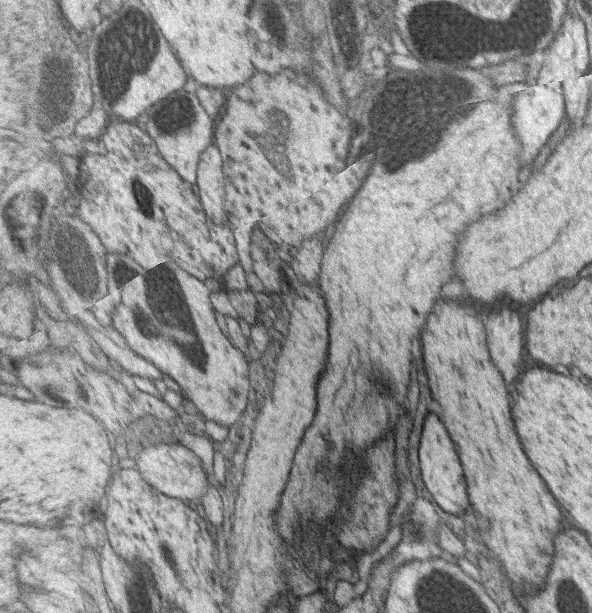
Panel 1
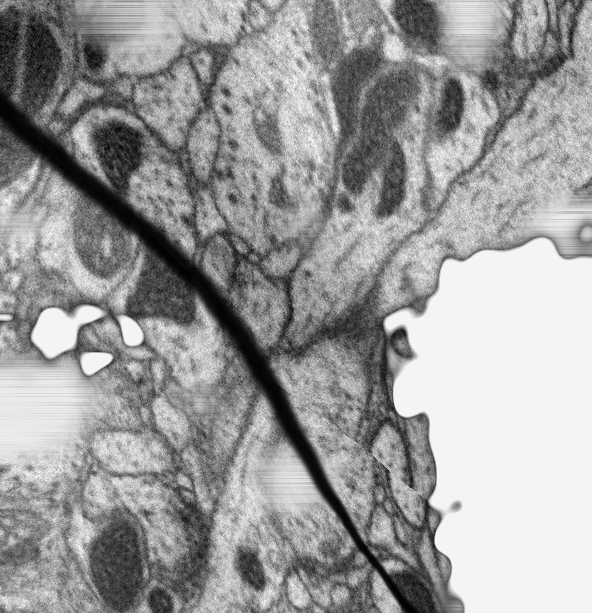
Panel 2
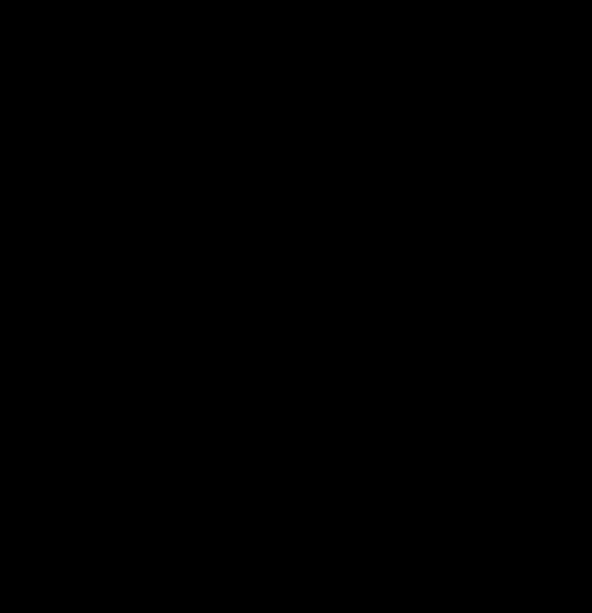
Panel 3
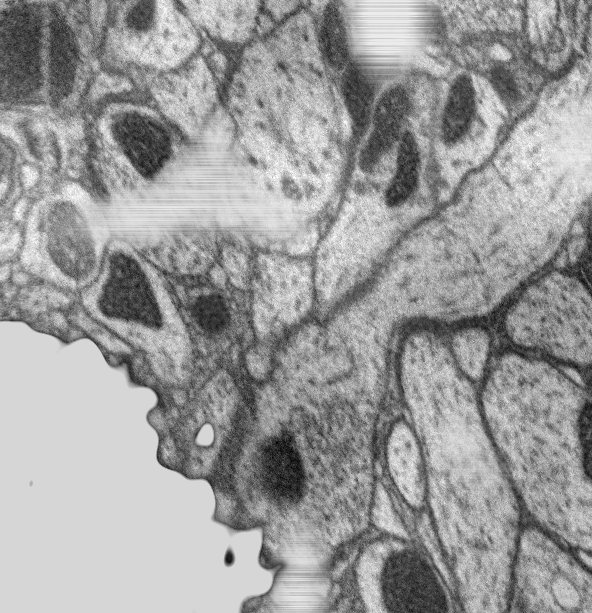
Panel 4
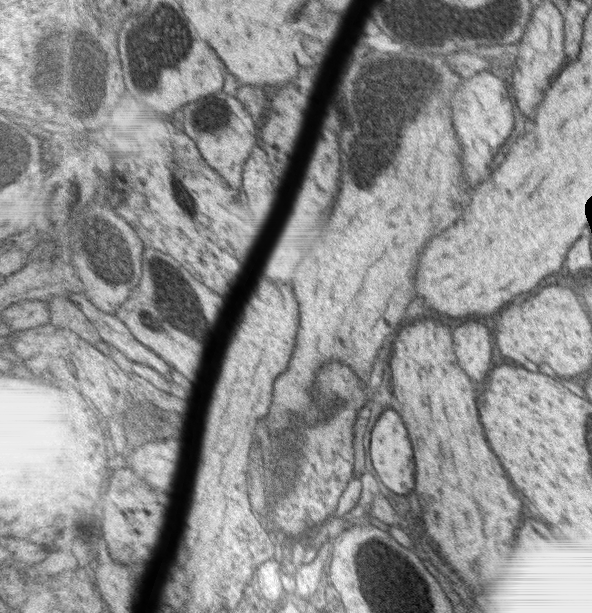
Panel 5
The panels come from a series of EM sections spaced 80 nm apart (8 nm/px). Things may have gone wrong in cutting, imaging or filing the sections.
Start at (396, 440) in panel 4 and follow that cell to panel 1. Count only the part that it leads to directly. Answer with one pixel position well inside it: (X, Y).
(441, 465)

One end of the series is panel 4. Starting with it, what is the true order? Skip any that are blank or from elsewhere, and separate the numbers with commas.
4, 2, 5, 1

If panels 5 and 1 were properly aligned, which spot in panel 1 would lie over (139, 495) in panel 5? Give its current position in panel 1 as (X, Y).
(129, 488)

